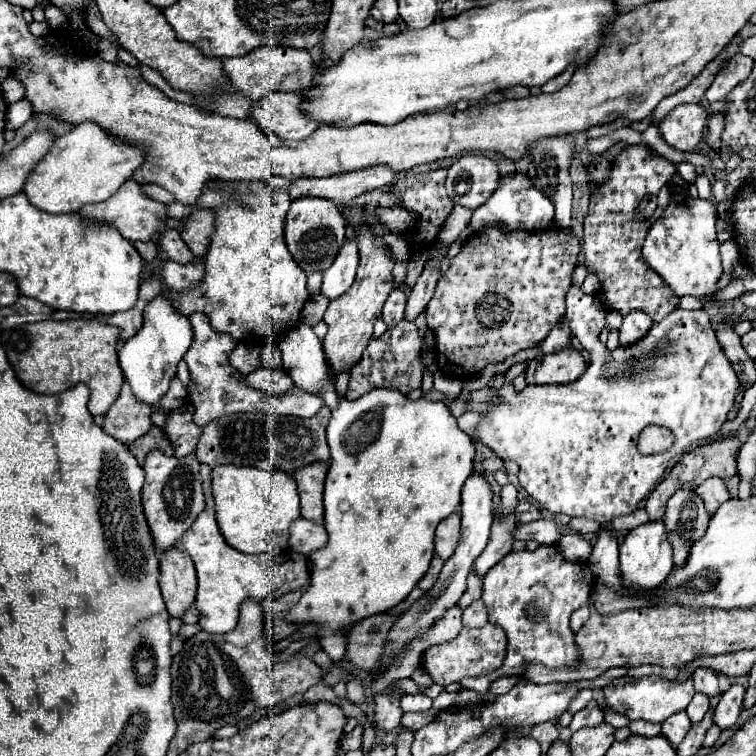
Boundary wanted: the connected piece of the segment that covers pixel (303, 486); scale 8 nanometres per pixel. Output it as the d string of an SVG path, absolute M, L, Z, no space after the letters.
M313 462L313 466L303 466L301 470L293 472L293 478L297 482L299 488L299 496L301 496L301 516L305 516L307 520L315 522L315 524L323 524L323 484L325 484L325 476L327 476L327 464L321 462Z

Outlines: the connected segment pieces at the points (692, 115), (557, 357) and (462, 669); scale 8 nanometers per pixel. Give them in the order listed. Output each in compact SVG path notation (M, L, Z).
M679 104L665 120L659 124L663 138L677 150L691 152L705 136L707 110L701 104Z
M563 348L553 354L543 354L527 366L529 384L567 384L577 380L587 370L587 362L575 348Z
M485 624L483 628L463 628L457 638L451 642L429 646L423 656L419 668L425 670L435 684L451 684L459 682L465 676L483 676L499 668L505 660L505 632L497 624Z

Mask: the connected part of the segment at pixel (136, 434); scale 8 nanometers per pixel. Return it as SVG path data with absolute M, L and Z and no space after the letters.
M125 382L119 398L105 414L103 430L121 440L123 444L131 444L151 428L151 418L149 418L151 412L153 412L151 406L145 406L143 402L137 402L133 398L133 392Z

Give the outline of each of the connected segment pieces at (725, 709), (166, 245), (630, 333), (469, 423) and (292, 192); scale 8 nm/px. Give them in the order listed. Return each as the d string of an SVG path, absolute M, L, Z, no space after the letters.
M733 684L723 696L721 702L715 708L715 724L721 730L729 730L731 726L735 726L739 714L741 714L741 706L743 706L743 694L745 688L741 684Z
M171 230L171 232L163 234L161 240L159 240L159 246L161 246L161 250L169 256L169 260L187 264L187 262L193 258L189 246L183 242L183 238L181 238L181 234L179 234L177 230Z
M641 310L629 312L627 316L623 316L623 324L619 328L621 344L631 344L637 338L643 338L645 330L649 330L651 324L653 324L653 320L645 312L641 312Z
M469 411L468 414L463 414L457 419L459 428L470 436L474 443L477 443L477 424L481 421L479 413Z
M373 166L373 168L335 174L327 178L293 178L289 182L287 192L291 200L301 196L321 196L337 204L347 204L355 196L373 188L383 188L393 180L395 180L393 170L385 166Z

